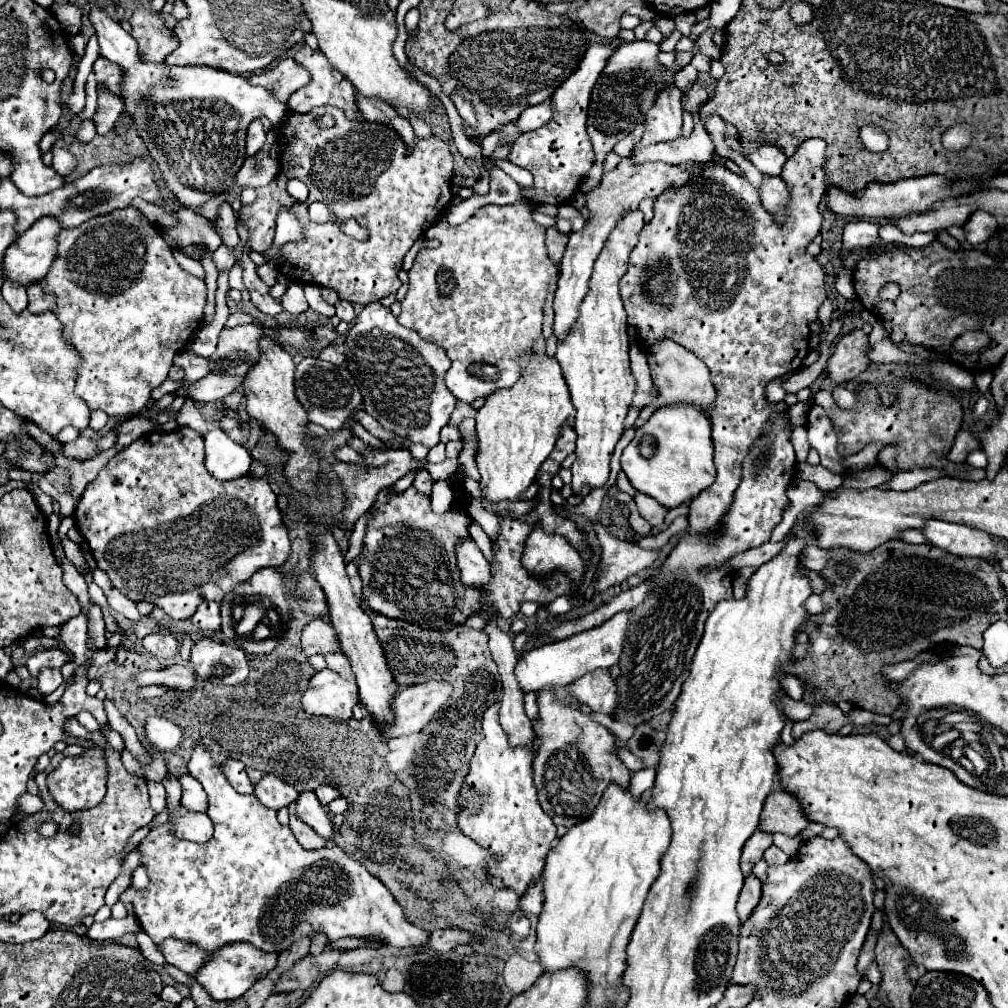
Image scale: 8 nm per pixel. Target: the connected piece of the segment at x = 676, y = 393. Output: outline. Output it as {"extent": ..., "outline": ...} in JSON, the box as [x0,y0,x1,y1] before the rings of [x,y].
{"extent":[634,340,715,428],"outline":[[[663,340],[663,344],[657,344],[653,348],[649,348],[647,352],[647,360],[649,360],[649,366],[651,366],[651,376],[653,376],[653,384],[659,388],[661,396],[659,400],[655,400],[651,405],[643,408],[637,418],[634,426],[639,428],[647,422],[651,417],[651,414],[663,404],[675,404],[675,402],[691,402],[691,404],[697,404],[701,406],[703,410],[709,410],[715,406],[715,386],[711,382],[711,376],[709,376],[709,370],[707,366],[695,356],[691,354],[689,350],[685,350],[683,346],[671,342],[671,340]]]}

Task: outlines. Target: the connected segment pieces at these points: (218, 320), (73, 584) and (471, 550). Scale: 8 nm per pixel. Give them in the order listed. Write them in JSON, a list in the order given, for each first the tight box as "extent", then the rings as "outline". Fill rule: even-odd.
[{"extent":[191,270,231,356],"outline":[[[223,270],[219,274],[219,280],[217,280],[219,288],[217,288],[217,312],[215,312],[215,318],[211,324],[203,324],[203,328],[197,332],[193,344],[191,344],[191,350],[199,356],[211,356],[217,348],[217,338],[219,338],[219,332],[223,330],[225,326],[225,320],[229,318],[229,310],[227,310],[227,292],[231,290],[229,288],[229,270]]]},{"extent":[59,558,91,618],"outline":[[[65,558],[59,560],[59,564],[63,564],[63,572],[65,572],[65,586],[77,594],[77,600],[81,604],[83,614],[89,618],[89,606],[91,606],[91,598],[87,594],[87,582],[85,578],[77,572],[75,566],[71,566],[71,562],[67,562]]]},{"extent":[455,538,491,590],"outline":[[[461,538],[455,544],[455,556],[457,556],[457,566],[461,572],[461,582],[471,588],[481,588],[487,590],[491,582],[491,568],[485,556],[481,554],[479,546],[475,544],[473,538]]]}]

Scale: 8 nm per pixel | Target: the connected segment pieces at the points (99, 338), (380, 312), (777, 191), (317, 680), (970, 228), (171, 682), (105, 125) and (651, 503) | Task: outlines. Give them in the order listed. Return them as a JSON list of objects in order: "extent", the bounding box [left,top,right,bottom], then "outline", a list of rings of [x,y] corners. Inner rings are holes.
[{"extent":[45,206,207,420],"outline":[[[133,206],[123,208],[123,210],[113,210],[111,214],[103,214],[103,216],[93,216],[87,222],[83,222],[77,228],[65,228],[59,234],[59,250],[57,250],[57,260],[51,266],[51,270],[45,276],[45,290],[57,296],[57,308],[53,310],[57,314],[57,318],[61,320],[61,324],[65,326],[65,338],[71,340],[71,344],[81,352],[83,356],[83,366],[79,368],[79,378],[77,378],[77,386],[75,392],[87,402],[87,406],[91,410],[103,410],[107,412],[111,418],[117,420],[127,420],[129,416],[141,412],[149,402],[151,402],[151,392],[161,386],[161,382],[167,380],[169,368],[173,366],[173,356],[187,348],[187,344],[191,342],[193,334],[201,328],[203,324],[203,308],[205,308],[205,300],[207,300],[207,288],[205,282],[195,278],[193,274],[185,272],[175,256],[173,256],[173,248],[165,242],[165,238],[161,236],[159,228],[153,226],[145,214]]]},{"extent":[345,302,457,448],"outline":[[[371,302],[361,310],[353,328],[347,332],[345,356],[349,372],[355,382],[359,382],[359,390],[363,390],[367,414],[383,428],[421,442],[427,448],[439,444],[439,432],[449,422],[457,402],[443,382],[451,360],[441,346],[401,326],[387,306]]]},{"extent":[759,176,791,220],"outline":[[[765,176],[763,186],[759,190],[761,202],[769,214],[773,214],[777,220],[785,220],[787,216],[787,204],[791,202],[791,192],[783,178],[779,176]]]},{"extent":[303,670,359,720],"outline":[[[321,670],[311,680],[303,692],[303,710],[307,714],[329,716],[347,720],[353,716],[353,706],[359,702],[357,682],[353,678],[343,678],[335,670]]]},{"extent":[963,210,997,244],"outline":[[[975,210],[971,214],[971,218],[963,226],[965,238],[967,238],[969,244],[981,244],[981,242],[985,242],[995,228],[997,228],[995,216],[991,216],[985,210]]]},{"extent":[137,666,199,690],"outline":[[[167,666],[159,672],[141,672],[137,674],[137,682],[141,686],[149,686],[149,684],[161,684],[161,686],[169,686],[169,688],[177,688],[177,690],[193,690],[199,684],[199,676],[195,676],[195,672],[191,672],[189,666]]]},{"extent":[93,86,123,136],"outline":[[[99,86],[97,92],[99,92],[99,100],[97,100],[97,112],[93,116],[93,122],[97,126],[97,134],[105,136],[115,126],[115,120],[123,112],[123,100],[111,94],[103,86]]]},{"extent":[635,492,667,526],"outline":[[[637,492],[635,494],[635,504],[637,504],[637,510],[639,514],[651,524],[651,526],[661,526],[663,524],[663,518],[667,514],[667,510],[663,506],[659,506],[659,502],[655,502],[651,496],[643,494],[643,492]]]}]

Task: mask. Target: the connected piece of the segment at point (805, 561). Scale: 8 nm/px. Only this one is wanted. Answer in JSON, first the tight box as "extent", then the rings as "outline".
{"extent":[801,544,829,572],"outline":[[[809,544],[809,546],[805,546],[805,550],[803,550],[801,564],[803,564],[805,568],[809,568],[809,570],[821,572],[821,570],[827,566],[827,560],[829,560],[827,552],[829,552],[829,550],[819,548],[817,544]]]}

